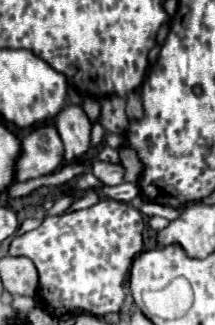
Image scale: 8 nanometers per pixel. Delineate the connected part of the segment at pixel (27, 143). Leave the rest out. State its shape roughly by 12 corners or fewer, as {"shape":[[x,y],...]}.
{"shape":[[54,124],[22,140],[16,182],[46,176],[64,162]]}

